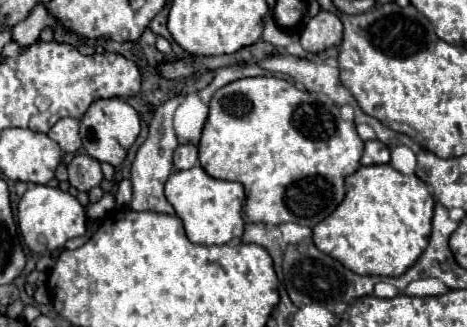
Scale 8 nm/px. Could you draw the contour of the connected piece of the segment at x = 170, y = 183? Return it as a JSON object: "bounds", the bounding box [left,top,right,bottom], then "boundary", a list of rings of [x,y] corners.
{"bounds":[165,166,245,244],"boundary":[[[201,166],[173,172],[165,184],[165,196],[181,218],[187,238],[195,244],[227,244],[231,238],[243,234],[243,202],[245,192],[239,182],[211,178]]]}

